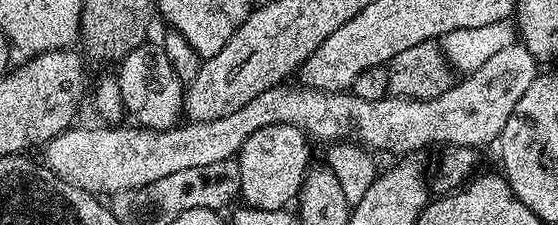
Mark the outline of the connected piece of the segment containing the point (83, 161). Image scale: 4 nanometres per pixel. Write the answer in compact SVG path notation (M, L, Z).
M511 43L508 47L504 47L496 55L490 56L482 64L481 67L476 67L476 71L465 74L461 79L455 80L448 91L444 91L435 97L400 97L397 95L387 95L369 101L368 99L360 99L354 96L353 92L343 91L340 93L326 93L322 89L312 89L309 87L301 87L299 84L290 85L291 83L283 83L281 85L273 85L268 91L260 91L260 95L256 95L256 99L252 99L252 103L244 103L244 107L240 107L240 111L232 111L232 115L224 115L224 119L212 119L211 121L190 121L189 123L179 124L172 129L144 129L141 127L133 127L134 129L126 129L127 127L101 127L102 129L78 129L79 127L71 127L65 129L60 135L56 135L51 141L46 142L44 148L41 150L40 157L45 165L51 169L56 175L60 175L60 179L64 179L68 183L72 183L77 189L83 189L95 195L113 195L123 191L135 191L134 189L145 190L147 187L154 184L156 179L164 179L164 175L173 175L176 171L180 171L184 167L204 167L207 163L216 163L220 161L228 161L237 158L238 152L244 147L244 143L248 139L248 135L252 135L252 131L258 131L260 127L268 125L275 125L277 121L285 125L291 125L297 129L305 131L311 138L319 137L320 140L326 141L325 143L337 142L348 129L355 133L357 140L363 146L369 147L371 150L383 149L386 153L398 153L394 155L412 155L426 144L438 145L437 147L445 147L447 145L459 145L460 147L472 147L478 149L482 145L490 145L499 140L502 136L502 128L504 123L508 123L508 119L512 115L512 111L516 107L516 103L520 103L520 95L524 95L524 91L528 91L528 87L532 87L535 77L540 72L539 62L535 61L534 57L524 48L521 43Z

